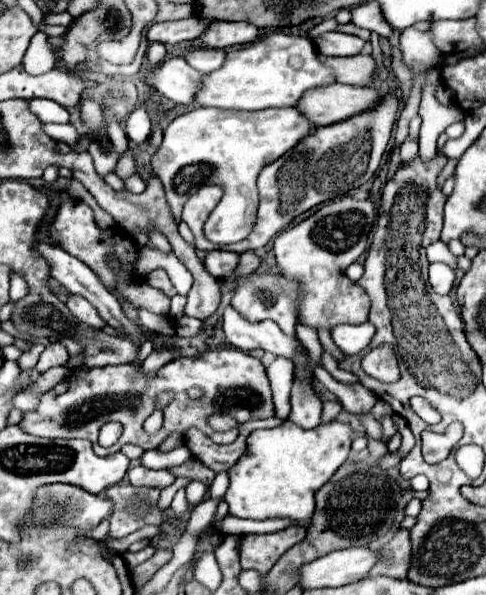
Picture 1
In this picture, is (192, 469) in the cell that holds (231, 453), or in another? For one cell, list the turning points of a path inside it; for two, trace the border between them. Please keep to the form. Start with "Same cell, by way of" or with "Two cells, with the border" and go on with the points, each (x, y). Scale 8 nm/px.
Two cells, with the border (193, 457), (196, 458), (196, 460), (202, 462), (204, 466), (210, 468), (210, 470), (213, 470), (215, 473)

